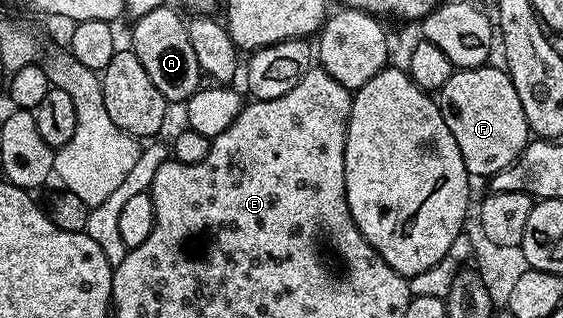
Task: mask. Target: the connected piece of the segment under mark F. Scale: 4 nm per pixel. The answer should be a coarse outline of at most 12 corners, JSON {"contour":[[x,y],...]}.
{"contour":[[501,66],[454,70],[443,122],[473,178],[514,164],[531,139]]}

